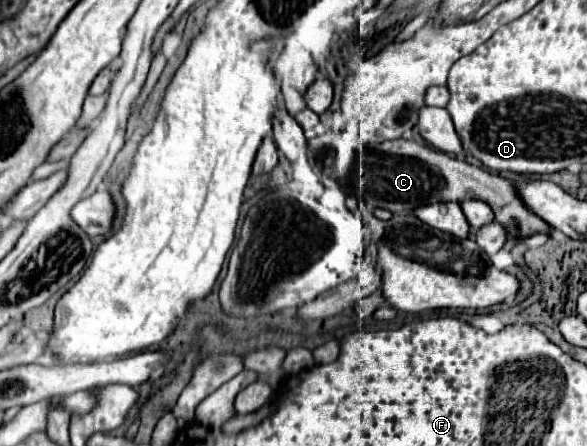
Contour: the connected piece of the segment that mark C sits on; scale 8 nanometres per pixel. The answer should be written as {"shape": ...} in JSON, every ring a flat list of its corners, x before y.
{"shape":[[394,139,362,145,352,159,352,167,346,171,346,175,342,175,340,185,348,195,362,199,370,207,388,209,390,213,412,213,418,207,440,201,462,203,468,199,480,199,492,207,496,223,500,223,508,235,528,239,538,233,552,233,550,225,544,219,528,211,512,181,496,173,488,173,482,167,450,157,418,141]]}

